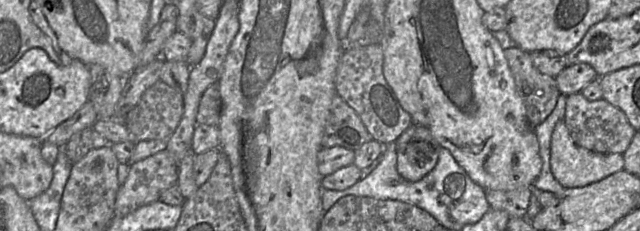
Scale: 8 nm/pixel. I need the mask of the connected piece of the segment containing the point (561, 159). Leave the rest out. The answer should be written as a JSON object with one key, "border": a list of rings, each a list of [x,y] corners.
{"border":[[[559,120],[552,132],[550,166],[554,178],[564,188],[583,187],[600,181],[624,169],[624,157],[620,153],[597,153],[578,146],[570,137],[564,120]]]}

